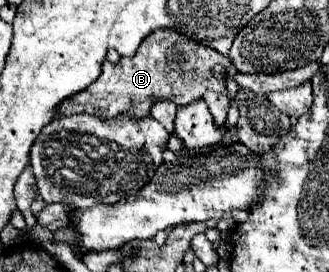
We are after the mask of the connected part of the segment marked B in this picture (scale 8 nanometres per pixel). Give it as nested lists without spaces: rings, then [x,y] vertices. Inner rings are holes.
[[[155,30],[143,38],[139,50],[133,58],[121,58],[117,64],[103,62],[101,76],[81,90],[79,94],[67,98],[59,106],[59,116],[73,114],[93,114],[101,118],[115,118],[117,114],[131,114],[133,118],[149,116],[155,100],[173,100],[177,106],[187,106],[199,100],[207,90],[225,92],[225,74],[229,70],[229,60],[203,46],[195,40],[187,40],[173,30]]]

